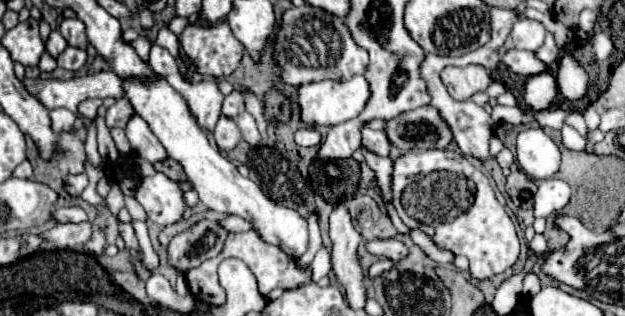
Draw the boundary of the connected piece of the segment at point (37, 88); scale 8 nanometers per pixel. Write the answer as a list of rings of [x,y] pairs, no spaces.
[[[113,70],[77,76],[73,80],[23,80],[25,88],[45,108],[67,108],[77,110],[77,104],[87,98],[123,98],[123,78]]]

